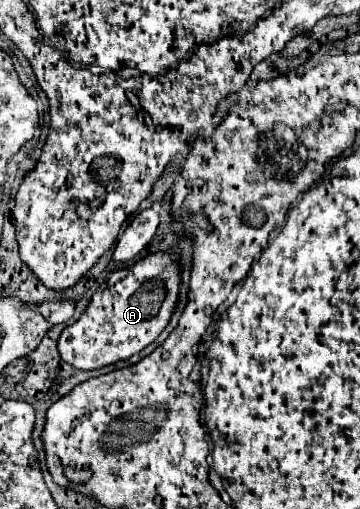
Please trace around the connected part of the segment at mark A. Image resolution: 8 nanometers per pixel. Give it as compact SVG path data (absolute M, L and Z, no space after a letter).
M154 252L144 256L130 268L126 278L112 286L104 284L98 288L86 312L74 324L64 328L58 340L60 356L74 368L96 370L144 350L160 336L176 312L180 284L182 278L178 254Z

